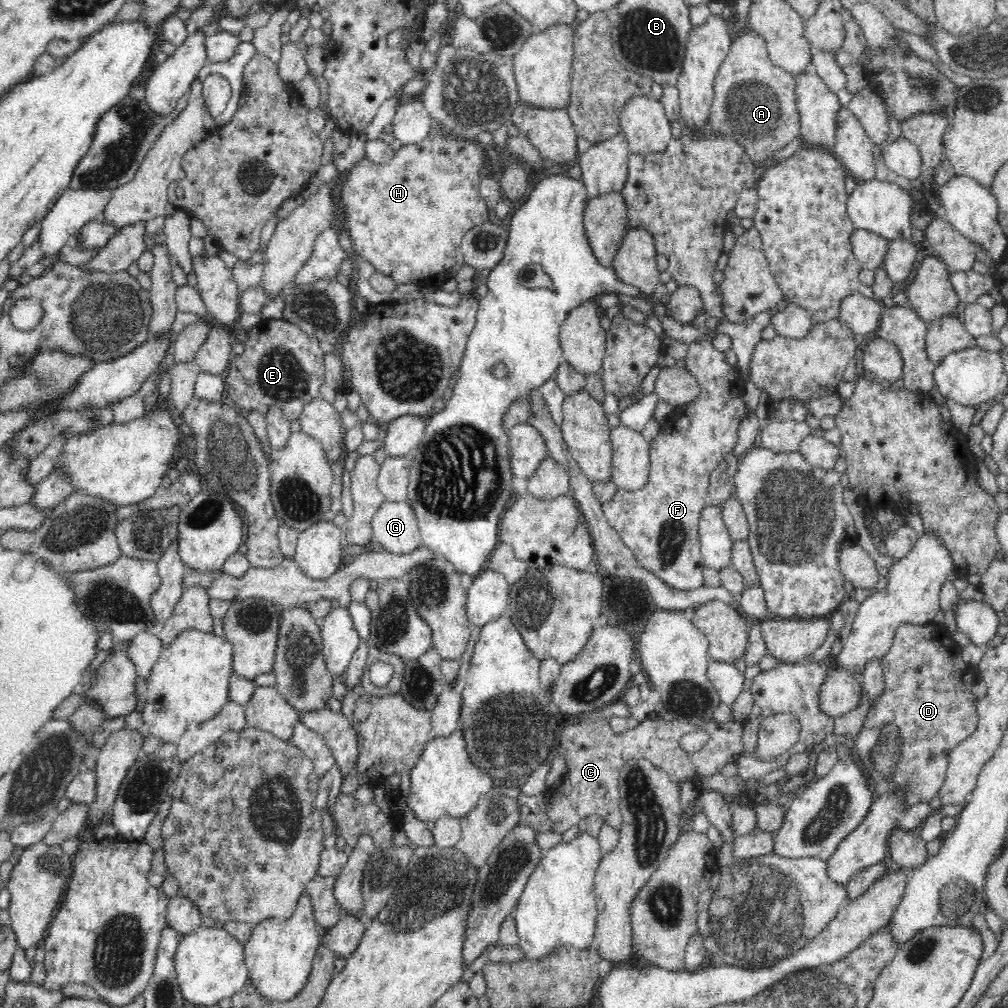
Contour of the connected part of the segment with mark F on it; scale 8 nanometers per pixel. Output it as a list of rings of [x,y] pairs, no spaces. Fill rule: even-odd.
[[[703,335],[700,339],[696,339],[690,345],[688,345],[688,352],[686,352],[686,358],[684,358],[684,366],[685,369],[694,376],[696,382],[700,385],[701,392],[698,396],[695,396],[695,399],[692,399],[689,403],[686,403],[682,408],[676,406],[672,411],[671,417],[667,422],[670,422],[670,426],[672,426],[672,434],[662,434],[662,438],[660,438],[660,434],[649,443],[649,471],[647,483],[644,484],[643,487],[639,489],[634,489],[631,491],[630,489],[622,489],[618,488],[616,492],[614,492],[614,496],[608,500],[608,502],[604,502],[601,504],[602,510],[608,519],[608,522],[616,529],[618,535],[622,539],[622,542],[625,544],[625,547],[628,549],[631,558],[636,558],[636,562],[640,564],[640,566],[646,568],[646,570],[650,570],[656,578],[660,581],[664,582],[668,587],[674,588],[676,590],[695,590],[700,586],[704,585],[703,578],[703,557],[701,556],[701,551],[699,549],[699,536],[697,533],[698,521],[700,518],[700,512],[704,508],[704,505],[708,502],[707,492],[709,487],[709,476],[711,472],[714,470],[714,467],[718,464],[718,461],[721,459],[721,456],[726,451],[732,451],[738,442],[738,426],[743,417],[747,417],[750,413],[748,408],[745,407],[744,402],[744,382],[742,378],[739,376],[737,369],[731,367],[726,362],[725,354],[719,352],[719,350],[715,349],[712,343],[714,337],[709,335]]]

